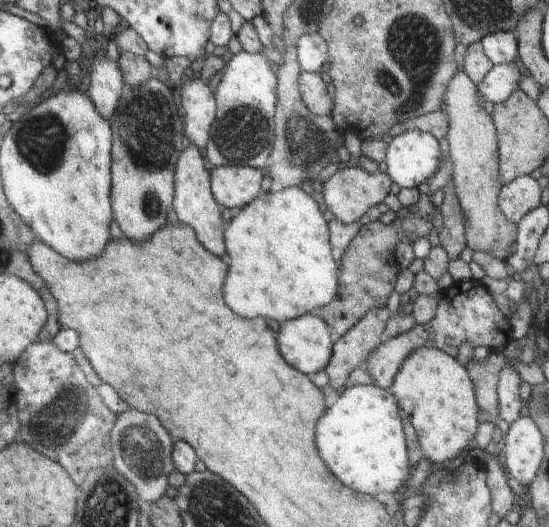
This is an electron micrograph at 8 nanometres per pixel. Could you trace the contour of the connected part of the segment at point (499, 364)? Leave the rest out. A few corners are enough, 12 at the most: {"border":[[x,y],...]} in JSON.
{"border":[[491,351],[473,355],[465,366],[478,408],[499,414],[497,382],[506,356]]}

